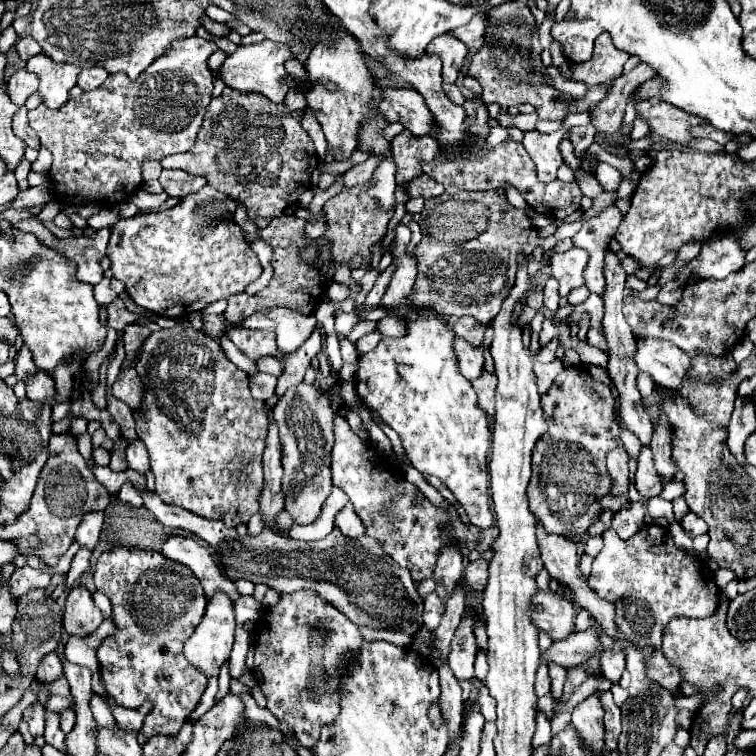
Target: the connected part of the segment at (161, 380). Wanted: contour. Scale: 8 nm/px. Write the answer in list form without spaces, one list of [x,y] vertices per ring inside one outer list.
[[[175,325],[175,327],[159,329],[159,331],[151,333],[141,345],[141,353],[139,353],[139,359],[135,363],[135,369],[137,369],[137,373],[141,377],[141,383],[143,383],[143,401],[141,401],[141,407],[135,409],[137,435],[147,445],[149,459],[151,459],[151,471],[155,473],[157,495],[165,503],[183,507],[187,511],[193,511],[193,513],[205,517],[205,519],[221,519],[223,523],[227,523],[227,527],[247,523],[251,519],[251,515],[259,511],[259,497],[261,497],[261,491],[263,491],[263,485],[265,485],[263,469],[261,469],[261,455],[263,455],[263,449],[265,449],[265,435],[267,435],[267,407],[265,407],[263,401],[257,401],[257,399],[251,397],[247,373],[237,369],[237,365],[233,365],[225,357],[225,351],[221,349],[221,345],[215,339],[211,339],[203,331],[197,331],[193,327],[183,327],[183,325]]]

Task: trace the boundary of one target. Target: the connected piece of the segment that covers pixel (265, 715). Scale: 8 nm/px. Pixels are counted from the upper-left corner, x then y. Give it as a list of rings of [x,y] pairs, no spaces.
[[[241,693],[241,699],[245,703],[245,715],[247,715],[247,719],[251,719],[251,721],[263,721],[263,723],[267,723],[273,729],[279,729],[281,727],[281,721],[275,719],[273,715],[269,715],[267,707],[259,707],[251,695]]]

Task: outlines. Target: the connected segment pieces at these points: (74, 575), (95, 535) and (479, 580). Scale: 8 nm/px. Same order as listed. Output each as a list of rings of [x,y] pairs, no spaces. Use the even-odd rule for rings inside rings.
[[[81,548],[73,558],[71,563],[71,568],[67,573],[66,582],[65,582],[65,590],[69,590],[73,583],[84,573],[87,571],[90,562],[86,561],[86,559],[90,559],[92,555],[92,550],[87,548]]]
[[[91,511],[89,515],[83,517],[81,525],[77,527],[75,539],[81,543],[81,547],[93,549],[99,543],[99,535],[105,523],[105,513],[103,511]]]
[[[477,559],[477,561],[467,563],[465,581],[467,581],[467,585],[469,585],[471,589],[483,591],[485,585],[487,585],[487,577],[489,577],[489,561]]]

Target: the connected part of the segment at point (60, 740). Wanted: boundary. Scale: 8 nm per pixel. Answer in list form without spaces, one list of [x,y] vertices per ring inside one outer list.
[[[47,711],[45,721],[47,721],[47,723],[45,723],[45,733],[43,733],[43,737],[47,739],[47,743],[53,745],[53,747],[57,747],[59,751],[67,753],[67,749],[61,747],[61,745],[65,745],[65,733],[63,733],[61,727],[59,727],[59,715]]]

